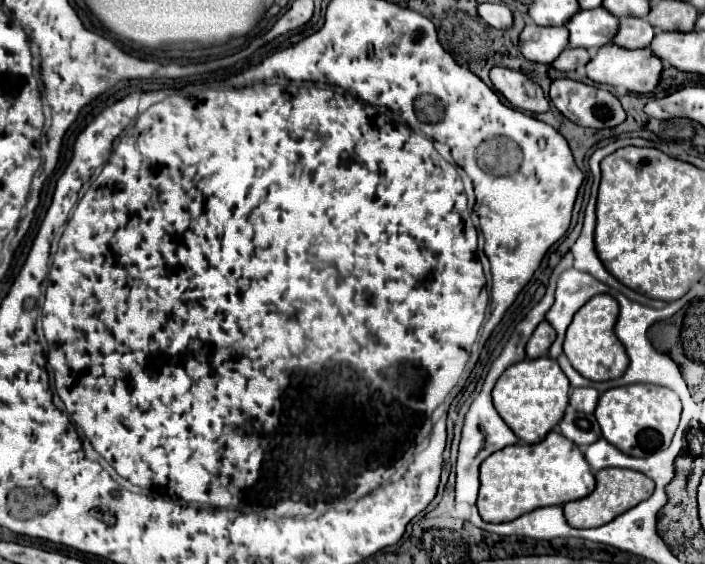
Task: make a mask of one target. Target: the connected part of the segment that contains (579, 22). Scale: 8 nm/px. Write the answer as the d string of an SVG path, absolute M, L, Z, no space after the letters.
M604 8L580 10L564 24L570 32L568 46L572 48L592 48L606 46L618 32L618 18Z

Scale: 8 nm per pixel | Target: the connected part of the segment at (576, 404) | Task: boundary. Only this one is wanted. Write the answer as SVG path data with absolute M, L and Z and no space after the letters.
M574 388L570 394L570 406L578 412L592 414L596 404L598 404L598 390L594 388Z

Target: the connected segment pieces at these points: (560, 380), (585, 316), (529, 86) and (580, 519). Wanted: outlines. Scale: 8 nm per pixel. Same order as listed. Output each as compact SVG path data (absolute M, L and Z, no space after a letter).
M542 356L536 360L522 360L506 368L492 390L492 400L500 418L512 428L512 432L520 440L536 444L544 440L546 434L562 420L564 410L568 406L568 394L570 382L558 368L558 362L548 356Z
M598 294L590 298L576 314L572 324L566 330L564 340L564 354L582 376L590 378L592 382L604 382L620 378L628 368L628 356L624 352L624 346L614 334L614 324L618 318L618 302L608 294Z
M492 68L490 70L490 80L494 88L514 106L526 112L546 112L548 110L548 100L538 84L534 84L528 76L516 70L508 68Z
M606 468L598 470L596 474L596 488L586 498L574 500L564 504L564 516L572 528L594 528L614 520L618 514L634 508L642 500L650 498L654 492L654 482L638 470L624 470L624 468Z

